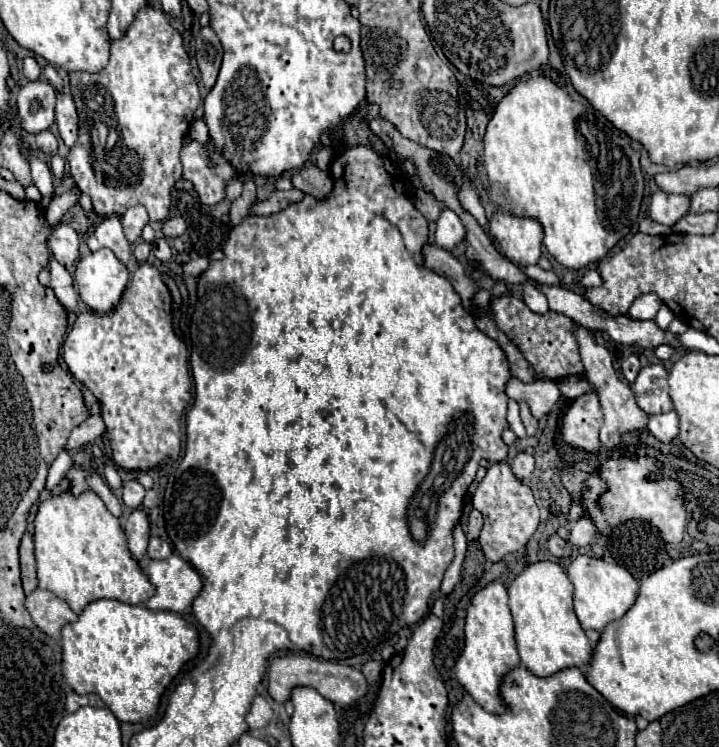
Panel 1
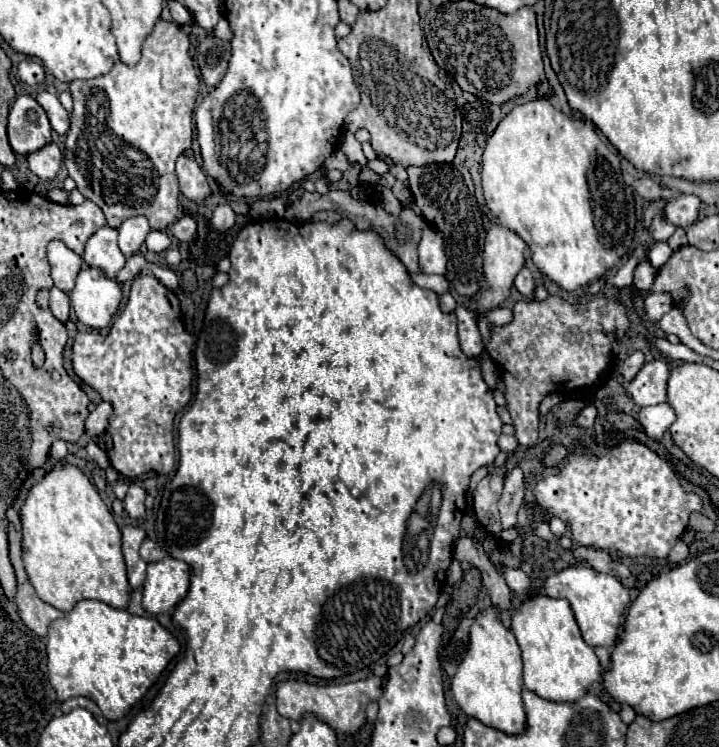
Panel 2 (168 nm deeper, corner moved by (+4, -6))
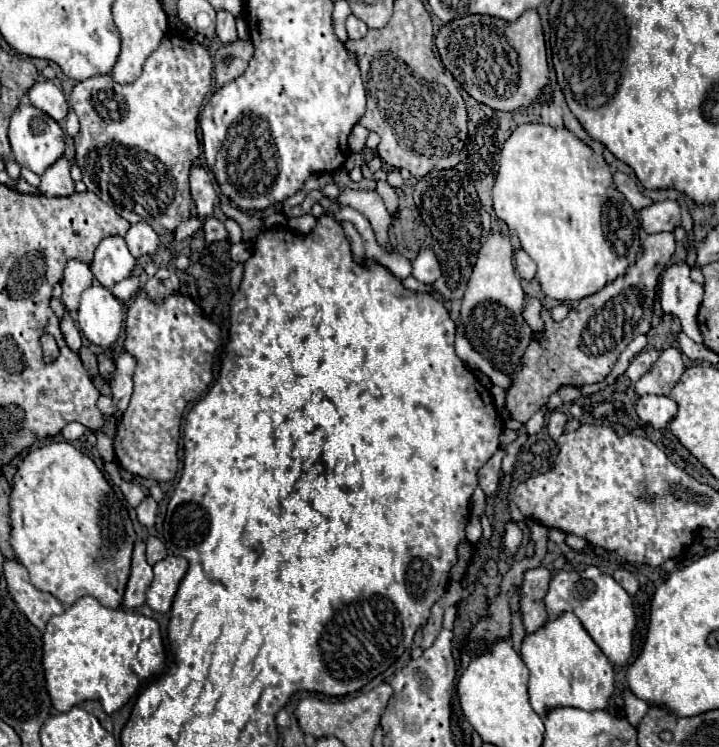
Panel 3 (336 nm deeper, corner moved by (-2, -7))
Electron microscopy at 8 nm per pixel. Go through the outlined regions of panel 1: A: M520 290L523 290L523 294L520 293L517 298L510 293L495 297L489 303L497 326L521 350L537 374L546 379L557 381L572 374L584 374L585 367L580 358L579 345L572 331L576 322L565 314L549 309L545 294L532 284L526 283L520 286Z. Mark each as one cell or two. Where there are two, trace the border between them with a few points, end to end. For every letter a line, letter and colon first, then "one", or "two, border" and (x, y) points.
A: two, border (520, 295), (520, 298), (534, 313), (544, 313), (550, 309)

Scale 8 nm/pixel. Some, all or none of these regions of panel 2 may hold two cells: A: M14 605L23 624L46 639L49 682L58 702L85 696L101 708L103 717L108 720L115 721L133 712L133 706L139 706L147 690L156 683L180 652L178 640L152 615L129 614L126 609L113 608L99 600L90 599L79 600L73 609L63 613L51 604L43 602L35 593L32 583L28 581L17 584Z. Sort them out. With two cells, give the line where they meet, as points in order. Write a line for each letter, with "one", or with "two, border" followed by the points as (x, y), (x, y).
A: two, border (65, 615), (55, 619), (47, 627), (45, 638)

